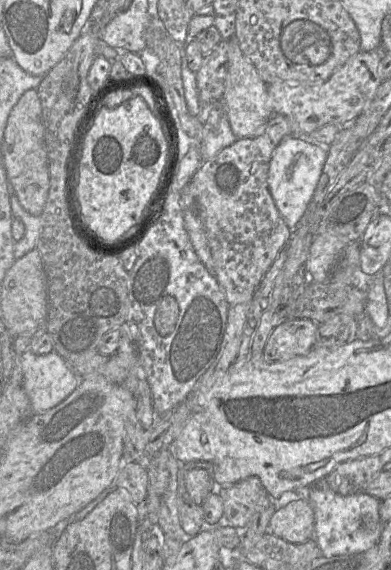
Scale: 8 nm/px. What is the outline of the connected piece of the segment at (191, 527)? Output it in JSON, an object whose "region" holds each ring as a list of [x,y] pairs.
{"region":[[[187,462],[180,471],[178,469],[177,497],[179,520],[184,532],[191,537],[199,534],[204,525],[203,502],[202,504],[195,503],[189,496],[185,486],[186,474],[195,468],[206,470],[208,474],[208,493],[213,491],[213,484],[215,482],[213,466],[209,462]]]}

